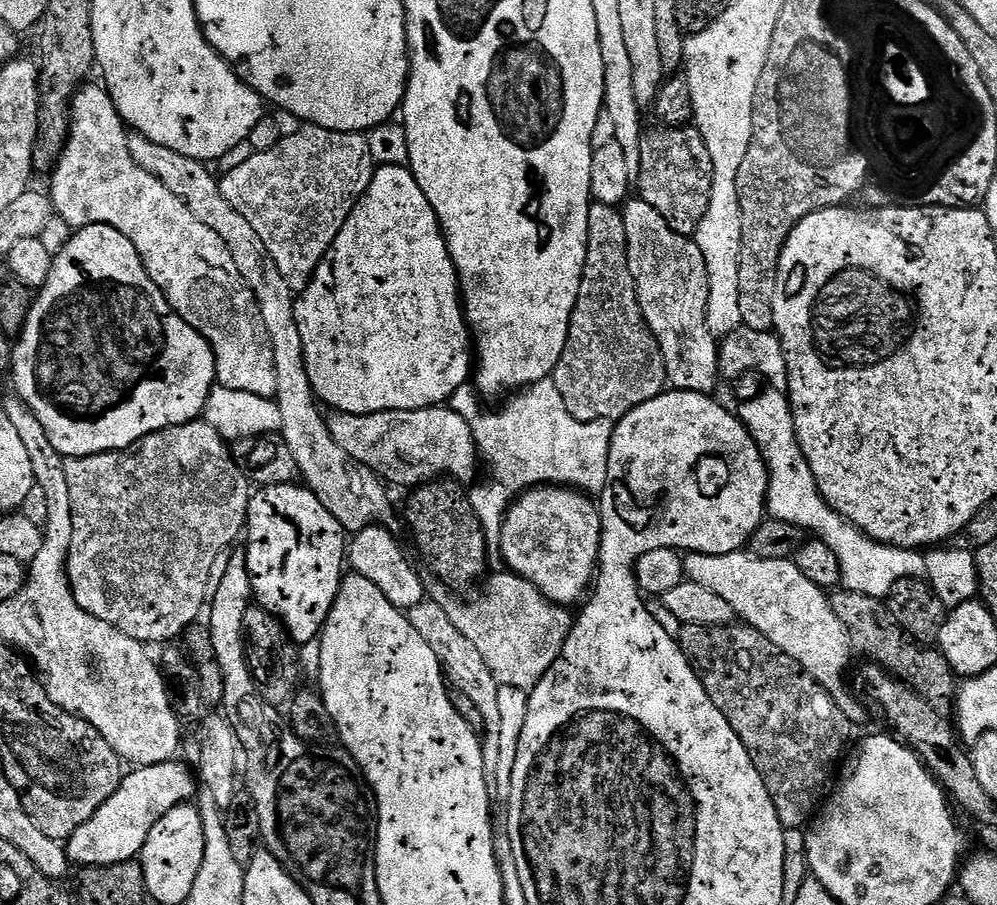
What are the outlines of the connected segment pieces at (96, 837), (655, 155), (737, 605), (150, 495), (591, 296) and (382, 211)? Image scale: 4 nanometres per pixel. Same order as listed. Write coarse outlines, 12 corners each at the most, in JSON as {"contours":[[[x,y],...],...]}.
{"contours":[[[187,763],[136,766],[66,842],[69,861],[134,860],[193,799]],[[694,126],[643,136],[639,195],[693,237],[713,158]],[[684,556],[747,627],[790,654],[853,722],[850,634],[791,559]],[[201,418],[65,459],[68,584],[140,644],[197,623],[250,481]],[[593,203],[550,377],[582,422],[669,387],[633,294],[621,209]],[[377,167],[295,297],[321,405],[444,406],[474,344],[440,220]]]}

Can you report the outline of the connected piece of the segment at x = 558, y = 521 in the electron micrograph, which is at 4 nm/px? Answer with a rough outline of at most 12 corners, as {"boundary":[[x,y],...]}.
{"boundary":[[530,488],[504,519],[504,563],[553,604],[598,572],[600,510]]}

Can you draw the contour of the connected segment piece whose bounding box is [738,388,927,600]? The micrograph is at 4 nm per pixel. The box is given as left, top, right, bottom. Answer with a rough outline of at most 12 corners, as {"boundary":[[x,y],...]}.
{"boundary":[[766,388],[738,415],[768,469],[767,515],[838,554],[847,591],[925,579],[923,551],[879,544],[825,502],[792,406]]}

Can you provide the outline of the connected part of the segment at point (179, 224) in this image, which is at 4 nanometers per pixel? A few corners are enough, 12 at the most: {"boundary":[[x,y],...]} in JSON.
{"boundary":[[99,83],[51,173],[73,230],[126,234],[206,338],[216,384],[275,397],[258,302],[226,242],[134,162]]}

